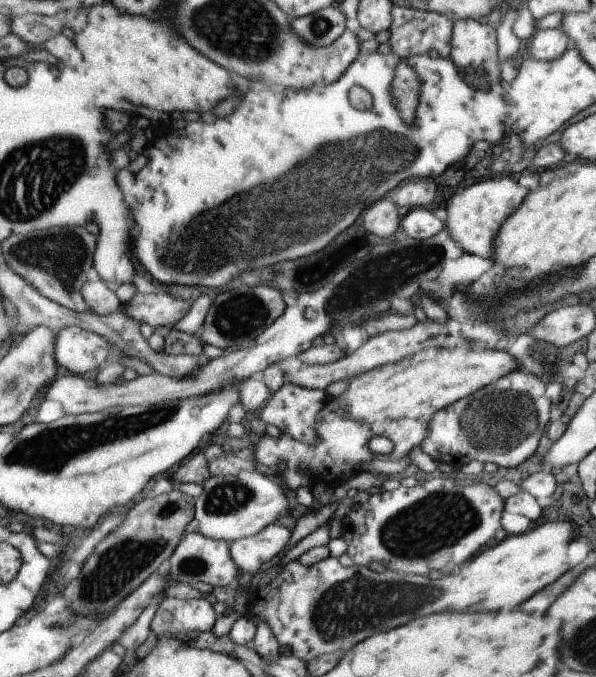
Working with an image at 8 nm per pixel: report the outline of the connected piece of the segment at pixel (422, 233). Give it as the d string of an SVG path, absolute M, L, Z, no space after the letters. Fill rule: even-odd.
M424 208L410 210L408 215L401 220L401 228L404 233L418 241L432 239L444 228L444 224Z

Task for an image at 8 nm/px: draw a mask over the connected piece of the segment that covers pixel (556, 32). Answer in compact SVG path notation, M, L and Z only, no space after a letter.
M561 28L536 30L529 42L531 60L541 62L556 61L570 47L569 39L561 32Z

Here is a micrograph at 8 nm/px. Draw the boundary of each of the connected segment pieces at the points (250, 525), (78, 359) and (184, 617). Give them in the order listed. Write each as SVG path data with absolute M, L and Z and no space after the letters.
M252 467L244 468L238 474L210 476L202 485L201 495L194 503L194 519L198 521L196 532L208 538L231 544L234 540L262 532L268 524L280 523L279 520L290 514L284 485L279 479L260 474Z
M67 326L56 332L56 364L74 375L94 372L108 365L114 348L95 332L78 326Z
M166 597L152 619L151 632L182 638L190 632L210 631L216 620L214 606L202 597L192 600Z

